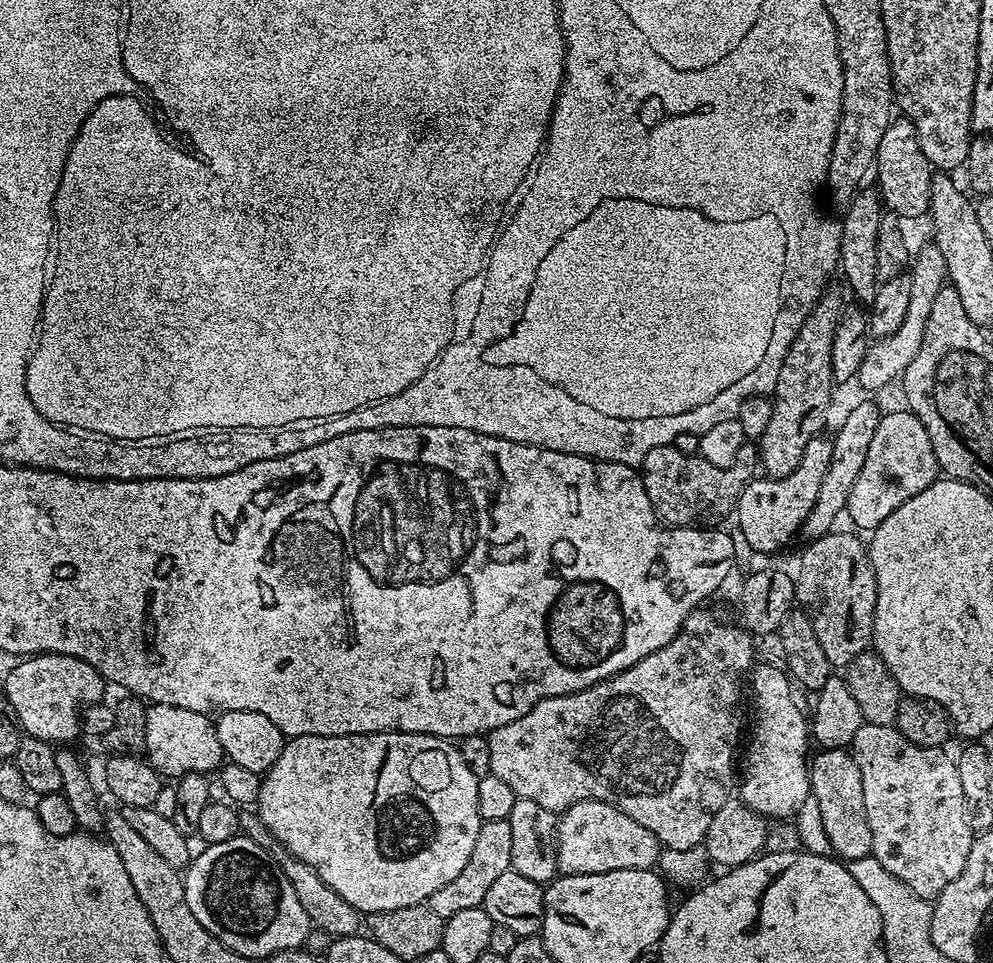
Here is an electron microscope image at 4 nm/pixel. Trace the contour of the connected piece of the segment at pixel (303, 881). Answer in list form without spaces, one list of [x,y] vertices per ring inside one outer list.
[[[255,811],[240,812],[240,830],[246,838],[258,842],[258,846],[262,846],[262,850],[269,852],[276,865],[284,871],[286,878],[294,886],[294,894],[298,894],[298,902],[302,902],[302,910],[306,910],[313,929],[324,932],[333,938],[354,936],[361,931],[362,913],[354,906],[350,906],[350,902],[346,902],[346,898],[342,898],[342,894],[330,890],[330,886],[326,886],[326,882],[322,882],[322,878],[318,878],[318,874],[310,866],[306,866],[306,862],[294,858],[294,854],[286,851],[276,841],[274,834],[270,834],[270,830],[266,830],[266,826],[260,821],[259,815]]]

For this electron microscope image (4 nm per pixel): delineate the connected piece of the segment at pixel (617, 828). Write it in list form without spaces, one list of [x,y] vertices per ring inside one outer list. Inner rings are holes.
[[[578,802],[559,813],[556,822],[556,867],[566,876],[655,869],[660,863],[661,851],[658,838],[654,838],[646,826],[606,802]]]

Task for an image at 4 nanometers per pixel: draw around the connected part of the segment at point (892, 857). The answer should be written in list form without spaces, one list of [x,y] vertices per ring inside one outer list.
[[[865,723],[861,724],[858,734],[854,734],[850,751],[858,762],[858,774],[862,774],[862,794],[866,798],[866,822],[870,822],[872,835],[872,855],[878,858],[878,862],[882,862],[882,866],[886,866],[886,870],[890,870],[890,874],[894,874],[894,878],[898,878],[898,882],[906,882],[906,886],[910,886],[914,894],[918,894],[923,900],[935,901],[936,896],[942,894],[942,890],[946,890],[946,886],[950,886],[950,882],[954,882],[958,874],[962,874],[962,866],[966,866],[966,858],[970,858],[970,846],[974,839],[974,833],[968,821],[966,802],[962,798],[962,785],[958,779],[955,759],[951,755],[948,757],[940,748],[914,746],[914,742],[910,742],[895,726]]]

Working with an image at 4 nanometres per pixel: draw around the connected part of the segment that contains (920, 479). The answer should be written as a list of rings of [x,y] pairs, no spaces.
[[[907,410],[885,411],[878,422],[878,430],[874,430],[866,463],[854,482],[854,490],[850,490],[847,519],[852,519],[857,529],[876,529],[894,514],[894,510],[898,510],[898,506],[902,506],[902,502],[910,502],[914,494],[922,494],[926,486],[938,479],[939,472],[940,463],[936,461],[930,434],[926,434],[926,426],[922,426],[919,418]]]

